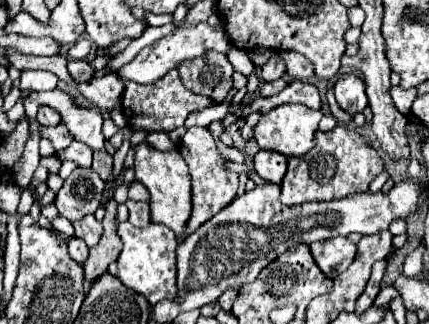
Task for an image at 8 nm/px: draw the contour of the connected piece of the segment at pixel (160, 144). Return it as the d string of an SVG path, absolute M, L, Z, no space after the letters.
M152 132L152 134L148 134L148 136L144 138L144 142L146 142L148 146L156 148L156 150L172 150L172 148L174 148L174 144L170 142L168 134L164 134L164 132Z

